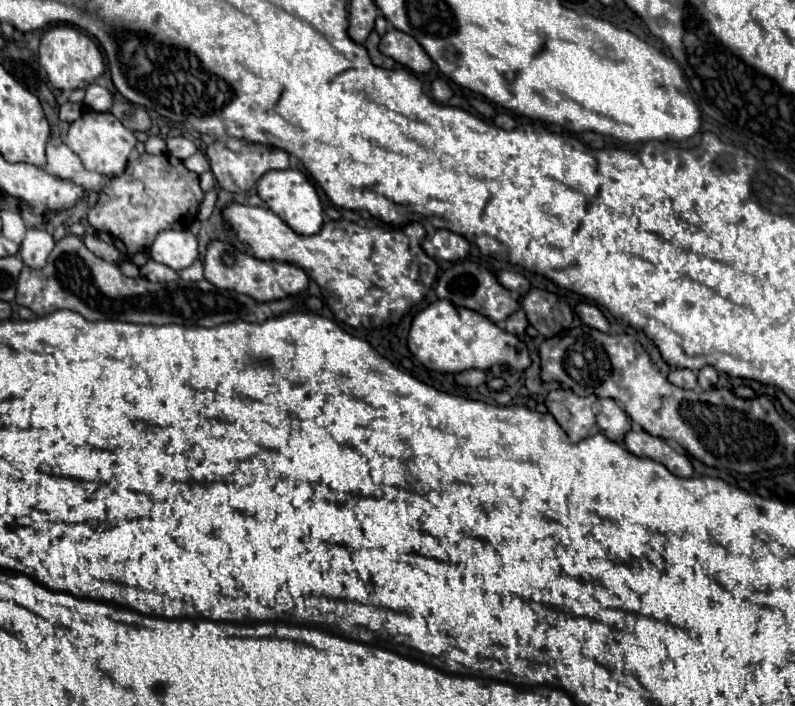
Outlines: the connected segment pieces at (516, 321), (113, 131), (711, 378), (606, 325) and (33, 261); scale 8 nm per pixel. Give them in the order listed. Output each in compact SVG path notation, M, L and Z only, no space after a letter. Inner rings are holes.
M518 308L518 310L506 320L506 330L508 330L510 334L522 334L526 328L528 328L526 314L522 312L522 308Z
M84 112L76 122L70 124L66 146L80 156L86 170L106 176L120 176L136 146L136 136L132 130L124 128L122 122L110 112Z
M704 366L698 372L698 384L700 384L702 390L710 390L716 382L718 382L718 372L712 366Z
M580 302L578 306L576 306L576 314L578 314L578 318L586 324L586 326L590 326L590 328L596 328L596 330L600 330L600 332L608 332L610 330L610 322L606 320L606 316L598 310L598 306L594 306L594 304L588 304L588 302Z
M30 228L20 244L20 258L30 268L42 268L46 264L46 258L50 256L52 248L54 248L52 234Z

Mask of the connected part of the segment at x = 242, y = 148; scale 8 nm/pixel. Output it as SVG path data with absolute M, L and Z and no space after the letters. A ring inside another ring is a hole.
M218 138L206 148L206 156L210 160L210 168L218 186L232 194L246 194L250 192L256 182L270 170L284 170L290 164L290 156L276 148L266 148L260 144L250 144L238 138Z

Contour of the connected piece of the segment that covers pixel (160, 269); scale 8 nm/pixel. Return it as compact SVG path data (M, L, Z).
M148 260L140 268L140 276L148 278L150 282L166 282L166 266L164 264L158 264L154 260Z

